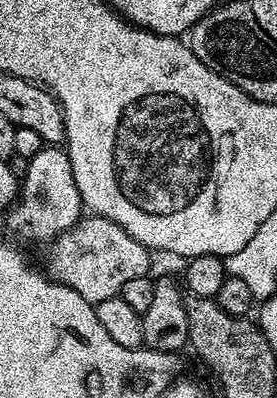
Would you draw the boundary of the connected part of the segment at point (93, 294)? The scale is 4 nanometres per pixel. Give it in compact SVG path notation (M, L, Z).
M96 216L82 217L69 230L64 230L48 243L49 255L43 270L53 281L79 292L91 303L118 297L127 280L146 277L149 271L149 247L139 244L119 224Z

